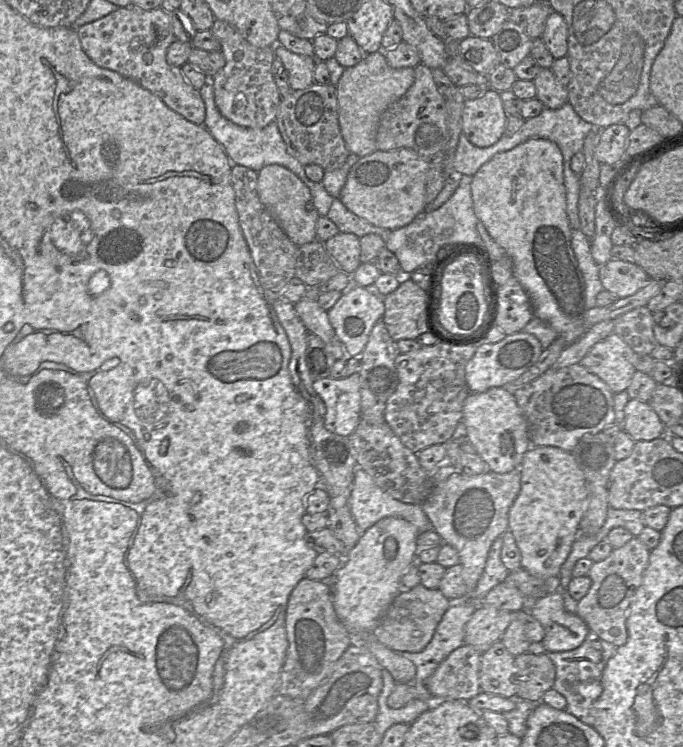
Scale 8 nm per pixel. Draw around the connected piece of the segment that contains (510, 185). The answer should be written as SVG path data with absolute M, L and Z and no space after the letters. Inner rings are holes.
M529 139L515 148L495 154L489 161L482 165L472 177L471 196L473 209L478 220L485 226L492 239L501 246L506 255L513 262L513 276L519 281L530 297L534 317L546 322L556 333L561 335L575 327L583 325L585 308L585 283L579 265L571 246L572 229L566 212L566 190L563 178L563 156L559 147L546 139Z

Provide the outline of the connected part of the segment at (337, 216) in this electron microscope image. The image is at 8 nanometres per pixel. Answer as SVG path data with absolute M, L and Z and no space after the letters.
M339 198L333 201L327 217L335 223L339 232L355 234L359 238L367 234L376 234L384 239L392 232L390 229L376 227L358 217L346 208Z

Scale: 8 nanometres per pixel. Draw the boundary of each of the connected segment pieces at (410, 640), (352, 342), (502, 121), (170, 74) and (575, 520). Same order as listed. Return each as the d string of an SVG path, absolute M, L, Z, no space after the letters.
M418 584L395 597L373 635L381 644L395 652L421 652L431 641L437 625L450 606L451 601L438 589L428 589Z
M356 285L342 292L339 300L327 311L329 322L347 355L356 356L364 351L373 327L383 318L385 311L383 297L365 287Z
M487 88L476 99L465 99L461 118L462 133L475 146L487 148L504 135L507 114L500 92Z
M119 7L98 20L81 25L77 35L82 49L97 66L132 80L186 120L203 125L205 103L199 90L185 80L180 67L170 65L166 60L169 46L176 41L170 13L161 7L151 10Z
M554 446L530 447L520 465L520 492L508 513L508 530L514 535L521 553L521 567L531 575L548 579L559 576L573 542L579 535L579 524L584 515L588 490L584 473L571 452Z

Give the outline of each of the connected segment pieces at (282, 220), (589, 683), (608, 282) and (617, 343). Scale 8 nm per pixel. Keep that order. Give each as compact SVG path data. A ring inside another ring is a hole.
M277 164L267 165L257 173L259 199L287 237L296 246L302 246L317 239L316 225L320 215L307 185L292 171Z
M589 631L583 643L569 651L545 652L555 666L555 681L552 686L567 701L566 711L584 724L591 726L590 709L602 692L602 673L616 646Z
M610 259L600 266L599 278L603 289L617 298L625 298L635 294L646 286L650 280L646 272L636 263Z
M614 332L597 342L579 364L598 376L614 394L626 391L636 371L634 351Z

